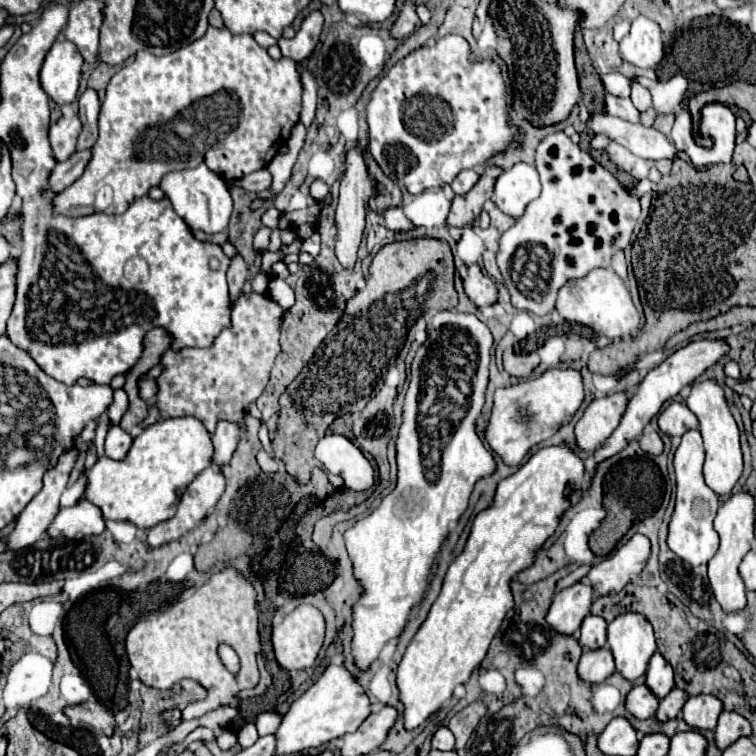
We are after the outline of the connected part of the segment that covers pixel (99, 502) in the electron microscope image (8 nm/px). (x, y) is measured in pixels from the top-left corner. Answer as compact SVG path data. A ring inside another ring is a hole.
M175 417L175 419L157 421L147 429L143 429L133 439L125 459L115 461L103 455L93 463L93 467L85 469L85 499L101 509L105 521L131 521L139 529L151 529L153 525L171 519L175 515L179 495L185 491L187 483L199 471L211 465L211 455L213 455L211 437L203 427L203 423L199 423L195 417Z

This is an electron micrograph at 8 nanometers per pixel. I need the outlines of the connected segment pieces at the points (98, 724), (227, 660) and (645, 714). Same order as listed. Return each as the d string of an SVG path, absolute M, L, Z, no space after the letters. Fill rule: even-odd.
M79 703L65 707L63 713L69 717L73 727L85 727L85 729L101 729L105 735L113 735L115 721L109 711L105 711L99 703Z
M221 645L221 647L219 647L219 657L223 659L223 665L225 665L229 671L233 671L233 673L239 671L239 659L237 659L235 651L231 651L231 647Z
M635 685L627 695L627 711L637 719L649 719L659 707L659 697L651 693L647 685Z

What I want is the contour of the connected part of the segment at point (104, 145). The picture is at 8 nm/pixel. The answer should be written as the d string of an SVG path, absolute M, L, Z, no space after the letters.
M209 27L203 39L197 39L195 43L189 43L187 47L181 47L179 51L167 53L167 55L153 55L149 51L139 51L135 55L135 61L125 65L119 73L113 75L113 79L107 85L105 99L101 103L101 113L99 113L99 139L91 147L91 159L83 171L83 175L67 189L59 191L53 197L53 215L67 215L67 217L83 217L91 213L123 213L137 197L147 195L147 191L155 185L159 185L161 177L171 171L181 171L189 167L197 167L199 163L207 163L211 171L221 175L223 179L241 179L257 169L263 169L269 165L269 161L277 155L279 147L289 139L293 125L299 121L301 113L301 95L303 95L303 85L301 85L301 75L297 69L297 63L289 57L281 59L271 59L269 53L257 45L253 35L235 35L229 29L215 29Z

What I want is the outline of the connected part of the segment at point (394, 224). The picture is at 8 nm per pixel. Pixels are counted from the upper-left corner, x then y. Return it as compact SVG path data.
M397 207L397 209L387 209L385 215L385 227L391 231L409 231L413 229L413 223L407 219L407 215Z

